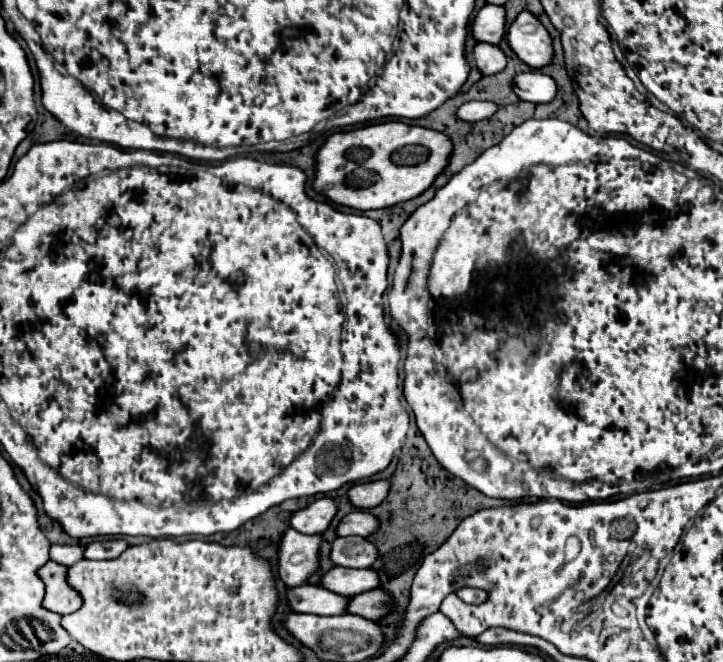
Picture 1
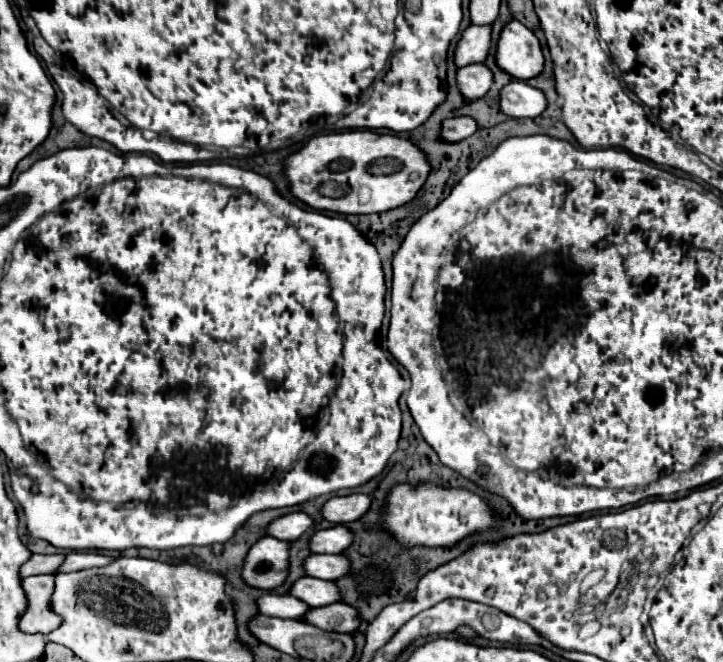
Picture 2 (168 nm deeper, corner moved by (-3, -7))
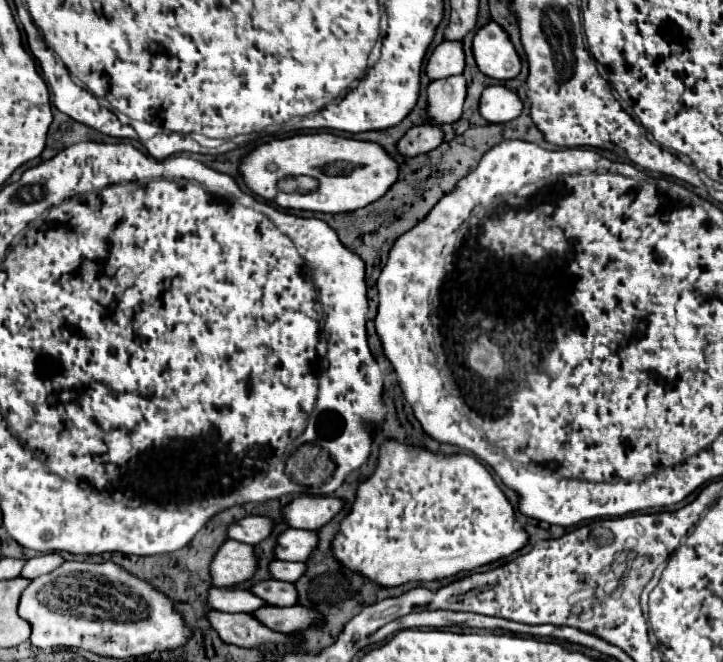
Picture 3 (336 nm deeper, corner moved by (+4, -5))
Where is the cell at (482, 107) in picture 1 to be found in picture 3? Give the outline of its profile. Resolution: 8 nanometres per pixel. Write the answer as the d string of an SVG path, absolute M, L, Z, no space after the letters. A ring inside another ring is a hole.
M421 124L421 126L409 128L403 134L403 138L397 142L397 150L399 150L401 156L415 158L415 156L421 156L421 154L427 154L427 152L435 150L441 142L443 142L441 128Z

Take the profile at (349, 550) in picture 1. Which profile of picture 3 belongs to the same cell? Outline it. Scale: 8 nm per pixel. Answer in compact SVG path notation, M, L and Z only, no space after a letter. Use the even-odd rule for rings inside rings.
M273 560L269 564L269 574L273 580L281 580L281 582L295 582L297 578L301 578L301 574L305 572L305 564L301 562L281 562L281 560Z

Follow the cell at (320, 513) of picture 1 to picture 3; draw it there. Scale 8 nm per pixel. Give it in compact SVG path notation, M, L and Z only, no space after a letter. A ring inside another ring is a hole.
M245 516L233 522L233 526L229 526L227 538L243 542L243 544L257 544L271 534L271 528L273 528L273 522L269 518Z

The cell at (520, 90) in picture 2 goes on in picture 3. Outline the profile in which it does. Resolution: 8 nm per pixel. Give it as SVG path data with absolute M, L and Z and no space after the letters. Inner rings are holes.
M489 86L483 94L481 94L481 102L479 102L479 114L495 124L495 122L509 122L513 118L517 118L523 110L523 104L519 100L517 94L513 94L511 90L507 90L505 86Z

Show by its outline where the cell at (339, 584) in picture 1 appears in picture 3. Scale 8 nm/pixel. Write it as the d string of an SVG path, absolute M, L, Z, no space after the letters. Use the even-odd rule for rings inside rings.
M263 580L255 582L249 592L257 594L269 606L295 606L297 604L297 590L291 582L279 580Z

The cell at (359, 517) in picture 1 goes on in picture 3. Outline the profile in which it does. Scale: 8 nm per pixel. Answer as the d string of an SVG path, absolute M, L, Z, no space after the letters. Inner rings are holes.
M289 528L277 536L277 546L273 550L273 556L277 560L305 562L315 546L317 546L317 534L315 532Z

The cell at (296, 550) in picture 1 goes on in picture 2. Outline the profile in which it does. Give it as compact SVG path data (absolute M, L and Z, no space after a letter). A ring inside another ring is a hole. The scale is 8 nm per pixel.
M272 536L260 538L248 552L242 568L246 584L262 590L274 590L288 578L290 542Z

